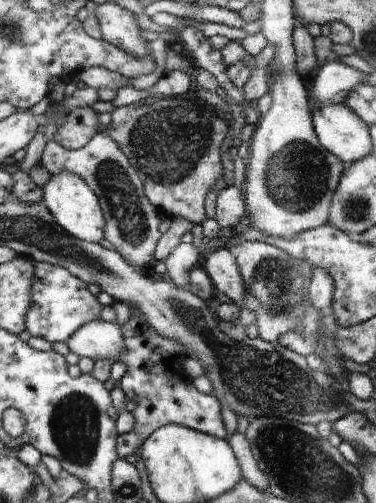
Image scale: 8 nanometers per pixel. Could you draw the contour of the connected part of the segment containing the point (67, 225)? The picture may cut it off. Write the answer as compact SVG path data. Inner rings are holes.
M70 170L56 174L45 188L45 200L56 221L72 236L92 243L99 243L106 239L105 210L98 194L82 176Z

